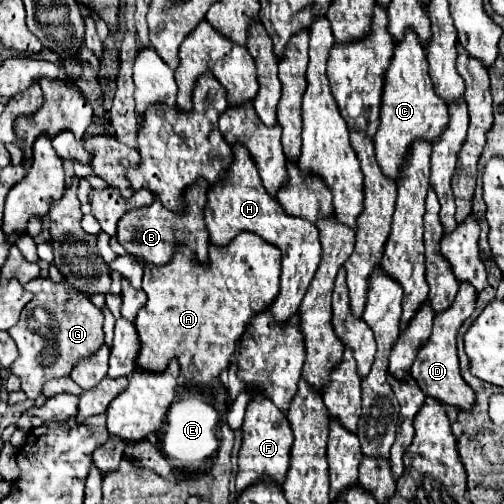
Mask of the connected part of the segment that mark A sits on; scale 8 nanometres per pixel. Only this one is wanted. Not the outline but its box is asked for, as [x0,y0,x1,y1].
[135,232,281,386]

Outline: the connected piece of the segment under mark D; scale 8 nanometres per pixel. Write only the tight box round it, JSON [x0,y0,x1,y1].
[411,284,477,410]

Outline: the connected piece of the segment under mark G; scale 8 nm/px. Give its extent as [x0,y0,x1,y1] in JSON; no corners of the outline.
[7,278,103,400]

